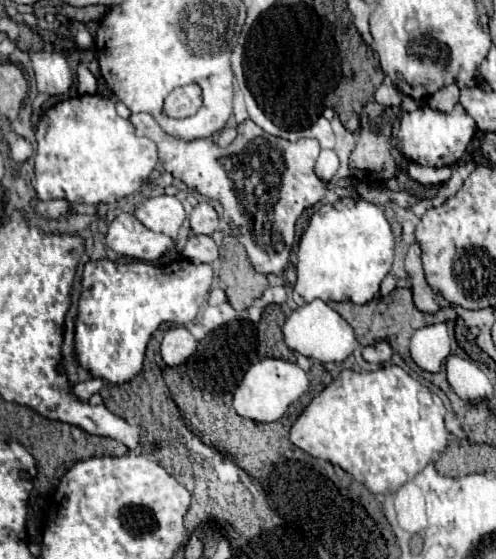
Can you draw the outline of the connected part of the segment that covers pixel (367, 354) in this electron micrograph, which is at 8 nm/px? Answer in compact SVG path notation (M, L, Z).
M379 342L373 346L365 346L363 348L363 358L367 362L375 362L375 364L387 364L393 356L393 350L389 346L389 342Z

